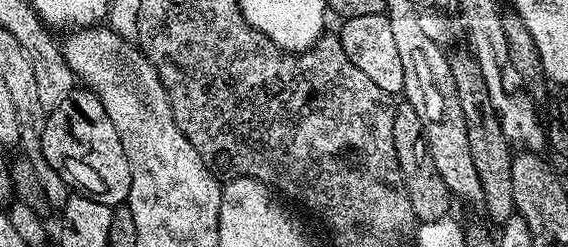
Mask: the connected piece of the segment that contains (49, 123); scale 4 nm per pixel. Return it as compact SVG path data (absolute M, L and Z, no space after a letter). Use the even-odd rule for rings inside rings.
M90 90L73 91L65 98L61 98L61 102L52 112L46 113L41 146L49 166L53 170L57 170L59 177L72 189L78 190L82 195L102 204L118 206L126 201L131 189L129 158L125 158L125 150L121 146L117 126L113 126L113 122L109 122L109 114L105 114L105 106L101 106L101 102L94 92Z

